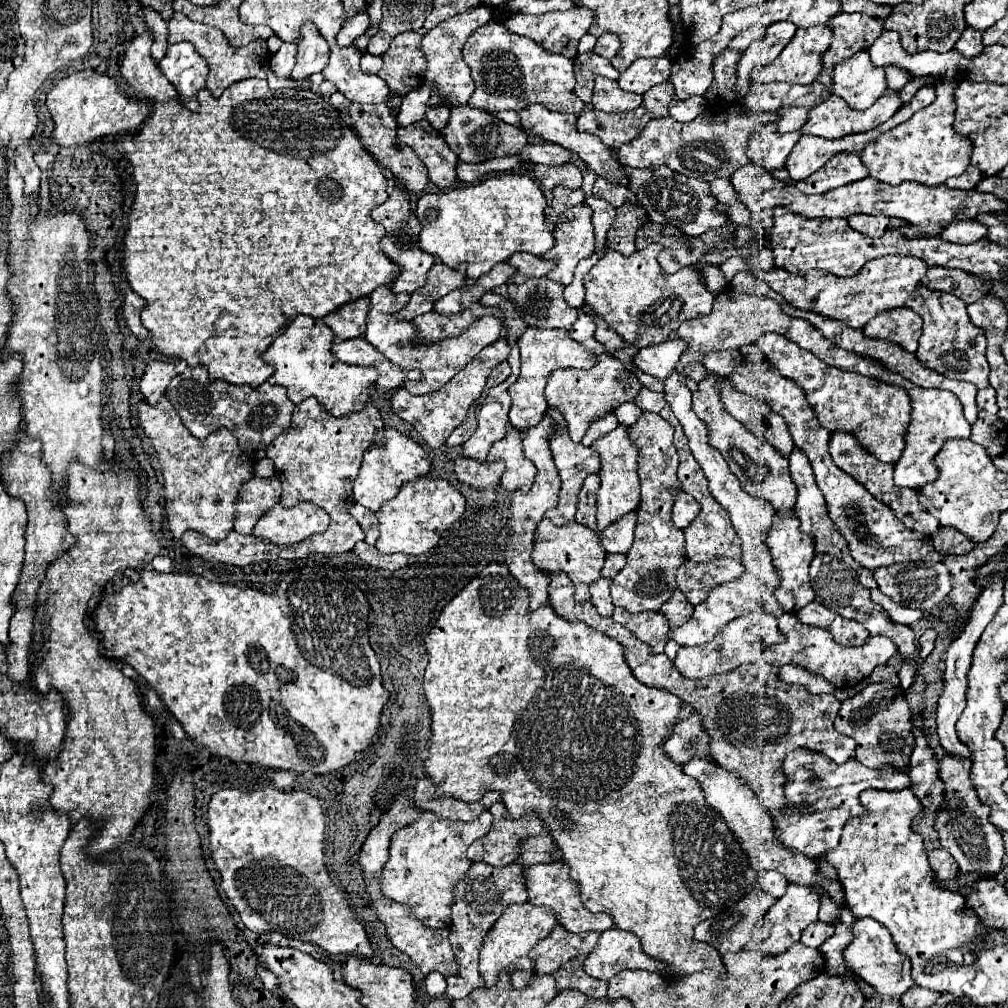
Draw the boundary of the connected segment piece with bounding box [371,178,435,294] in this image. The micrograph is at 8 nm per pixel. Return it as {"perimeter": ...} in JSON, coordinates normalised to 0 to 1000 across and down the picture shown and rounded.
{"perimeter":[[[390,177],[390,183],[386,187],[386,196],[384,200],[380,200],[378,204],[374,204],[370,210],[368,210],[370,218],[372,220],[378,220],[382,224],[382,236],[378,238],[378,246],[380,250],[392,260],[396,262],[400,268],[396,272],[396,276],[392,278],[392,284],[390,288],[392,290],[412,290],[414,286],[418,286],[422,282],[422,276],[424,276],[424,270],[426,266],[430,264],[432,256],[428,252],[422,252],[418,246],[416,246],[416,230],[418,230],[418,220],[414,218],[414,214],[408,210],[406,206],[406,190],[400,188],[400,185]]]}

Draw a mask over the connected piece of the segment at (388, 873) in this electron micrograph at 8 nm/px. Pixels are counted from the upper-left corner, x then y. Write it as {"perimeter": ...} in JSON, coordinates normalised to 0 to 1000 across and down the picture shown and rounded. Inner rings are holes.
{"perimeter":[[[420,806],[420,810],[406,817],[404,821],[398,821],[390,827],[388,831],[388,849],[380,861],[378,867],[378,887],[404,897],[406,901],[410,901],[408,905],[426,921],[443,921],[445,913],[447,913],[447,893],[449,893],[449,881],[451,877],[463,867],[467,853],[463,851],[463,841],[473,833],[485,827],[487,821],[487,806],[479,806],[473,813],[467,815],[455,815],[455,813],[441,813],[432,810],[430,806]]]}

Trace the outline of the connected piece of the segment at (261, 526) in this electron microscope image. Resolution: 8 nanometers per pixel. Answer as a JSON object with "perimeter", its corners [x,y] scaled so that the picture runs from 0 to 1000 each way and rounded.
{"perimeter":[[[299,498],[291,504],[275,500],[271,508],[265,508],[255,518],[251,532],[269,536],[273,540],[295,540],[314,528],[322,528],[326,522],[326,510],[309,498]]]}

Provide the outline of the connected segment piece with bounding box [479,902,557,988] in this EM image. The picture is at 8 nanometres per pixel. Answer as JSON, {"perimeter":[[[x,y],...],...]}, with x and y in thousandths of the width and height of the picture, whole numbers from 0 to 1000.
{"perimeter":[[[525,895],[503,899],[503,903],[497,907],[493,917],[481,929],[479,938],[477,938],[475,962],[477,962],[477,968],[481,972],[481,978],[489,978],[493,974],[495,964],[499,960],[503,960],[503,958],[509,958],[511,960],[509,966],[507,966],[509,980],[521,980],[521,976],[529,968],[529,952],[525,950],[525,942],[535,933],[545,929],[545,925],[551,921],[551,917],[553,917],[553,913],[551,913],[549,905],[545,901],[541,901],[541,899],[529,899]]]}

